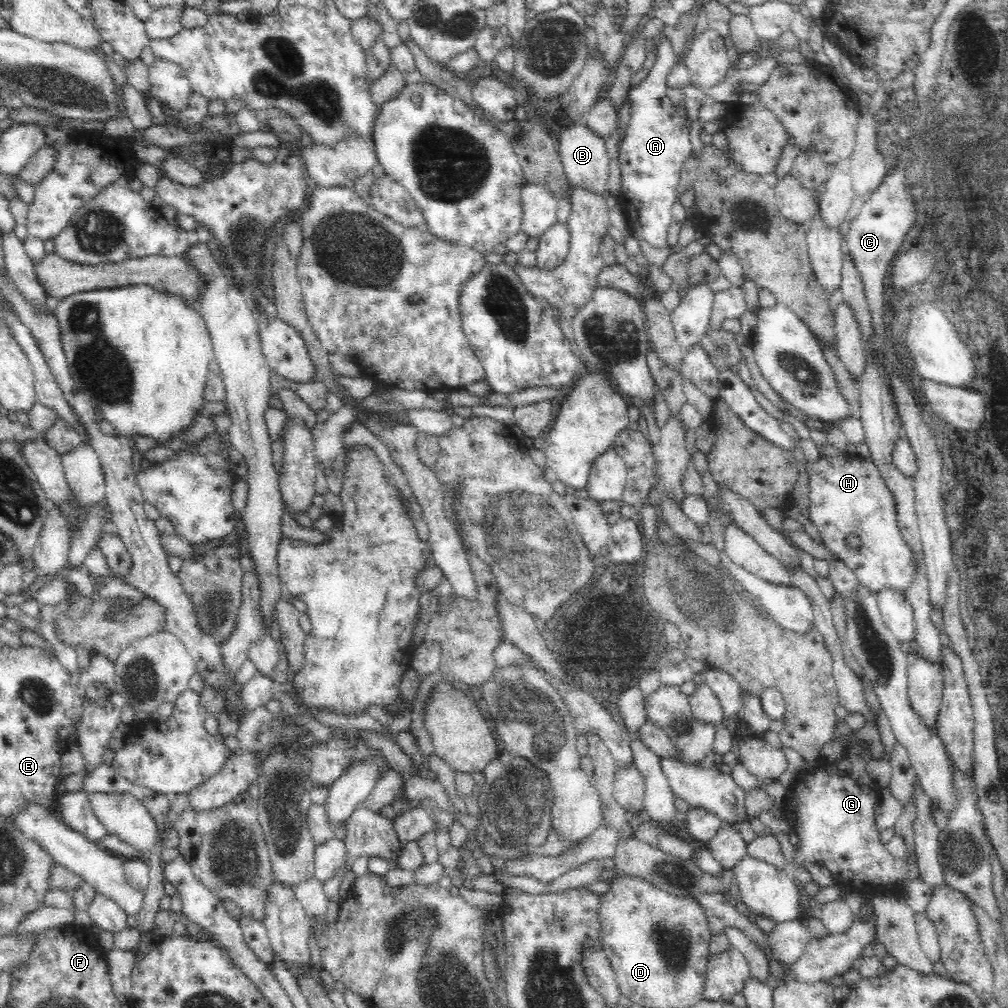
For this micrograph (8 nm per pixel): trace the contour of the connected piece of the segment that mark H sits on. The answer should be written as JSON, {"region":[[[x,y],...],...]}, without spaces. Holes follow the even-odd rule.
{"region":[[[843,452],[836,456],[819,455],[812,464],[804,464],[806,478],[808,478],[808,516],[818,530],[826,549],[833,552],[836,558],[848,566],[864,586],[874,592],[890,587],[903,592],[907,589],[912,574],[914,574],[913,560],[910,549],[903,541],[896,516],[896,505],[892,492],[880,478],[880,473],[868,458],[850,456]],[[850,538],[857,538],[858,548],[850,549]]]}

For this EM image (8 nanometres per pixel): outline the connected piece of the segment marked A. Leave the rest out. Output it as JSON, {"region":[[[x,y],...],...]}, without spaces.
{"region":[[[660,26],[656,34],[656,60],[648,76],[630,88],[625,101],[630,106],[630,120],[618,150],[620,163],[620,193],[618,203],[629,229],[654,248],[667,246],[667,228],[672,224],[672,206],[678,201],[676,190],[682,167],[692,156],[690,127],[684,125],[682,115],[674,109],[666,94],[666,76],[676,64],[673,43]]]}

